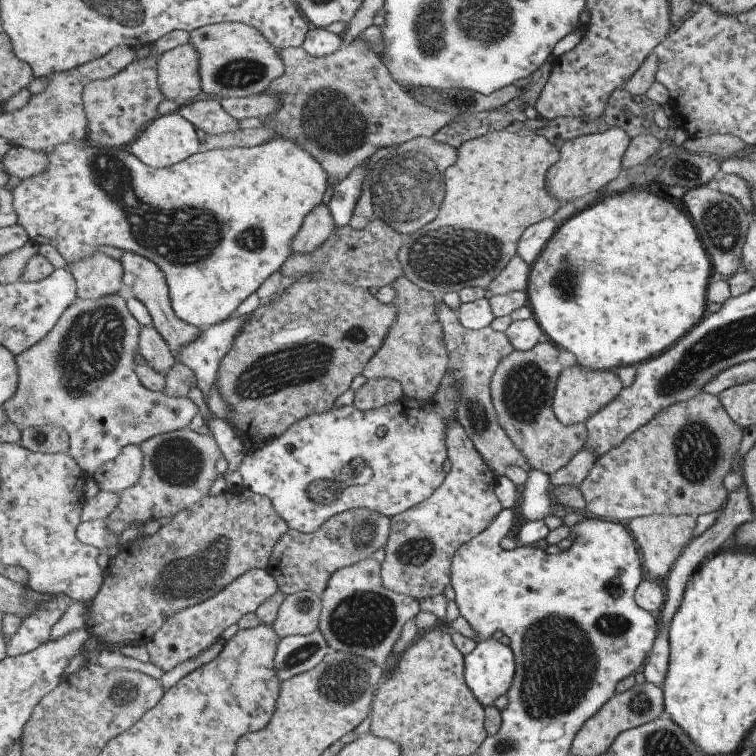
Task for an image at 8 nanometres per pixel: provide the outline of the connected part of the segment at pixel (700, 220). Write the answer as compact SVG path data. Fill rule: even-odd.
M706 185L685 189L680 200L689 214L688 218L696 230L703 250L707 253L711 272L731 276L740 270L740 254L750 223L750 218L741 203L735 197L707 188Z

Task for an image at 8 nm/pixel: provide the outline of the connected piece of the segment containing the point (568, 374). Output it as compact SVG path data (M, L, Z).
M582 365L567 367L559 375L558 386L554 396L554 411L563 424L574 425L586 422L597 411L601 411L611 400L615 400L621 391L621 381L611 370L593 371Z

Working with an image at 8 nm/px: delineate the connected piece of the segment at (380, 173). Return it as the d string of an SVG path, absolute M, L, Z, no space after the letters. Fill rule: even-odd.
M417 137L412 141L398 144L397 148L389 147L387 152L383 152L383 157L371 166L371 198L373 198L373 210L375 216L373 218L381 218L385 220L389 226L393 226L394 230L399 230L409 236L412 232L417 232L420 228L426 227L435 220L435 202L441 202L443 208L443 200L447 196L446 176L444 172L453 166L458 159L458 147L451 146L447 143L440 143L433 139L425 137Z

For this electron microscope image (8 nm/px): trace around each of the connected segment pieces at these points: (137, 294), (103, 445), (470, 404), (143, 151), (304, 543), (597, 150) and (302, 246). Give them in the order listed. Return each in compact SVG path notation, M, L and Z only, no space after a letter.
M133 251L123 252L121 262L126 272L123 277L123 283L131 290L133 297L147 308L152 317L153 325L167 341L167 344L173 350L173 354L177 356L177 352L195 342L205 330L201 330L199 327L189 324L177 316L172 307L166 274L156 262Z
M119 293L102 299L77 298L45 339L17 357L18 391L1 406L8 420L22 429L43 425L66 429L70 434L69 453L89 476L117 458L127 445L142 445L154 436L186 429L199 408L187 397L152 391L142 383L135 364L141 334L139 320L131 314L125 298Z
M439 301L438 315L444 328L446 347L450 352L451 372L455 375L456 389L460 392L460 402L456 412L457 420L466 428L467 434L474 440L478 451L490 464L497 477L506 474L509 467L521 467L530 473L534 468L529 459L511 440L506 429L502 427L492 395L492 381L499 363L514 351L514 344L503 331L492 326L481 330L468 329L459 320L457 309L452 310Z
M177 110L168 115L157 117L148 127L145 127L140 135L127 149L132 151L135 156L139 157L146 165L153 168L165 168L173 166L178 162L189 159L195 153L201 152L202 143L197 136L196 126L187 120L182 113Z
M353 509L339 516L332 516L331 520L327 520L313 534L306 535L290 529L276 544L267 570L277 579L280 590L286 595L311 591L322 597L327 580L335 571L371 557L371 554L381 547L385 548L391 529L391 518L367 509Z
M610 128L602 133L583 135L564 142L561 146L561 159L549 170L546 188L561 204L599 193L601 188L605 188L619 174L622 156L629 144L629 134L620 128Z
M321 204L315 207L306 216L302 231L292 242L292 254L302 255L317 251L319 247L322 247L322 244L327 242L337 227L336 220L328 205Z

